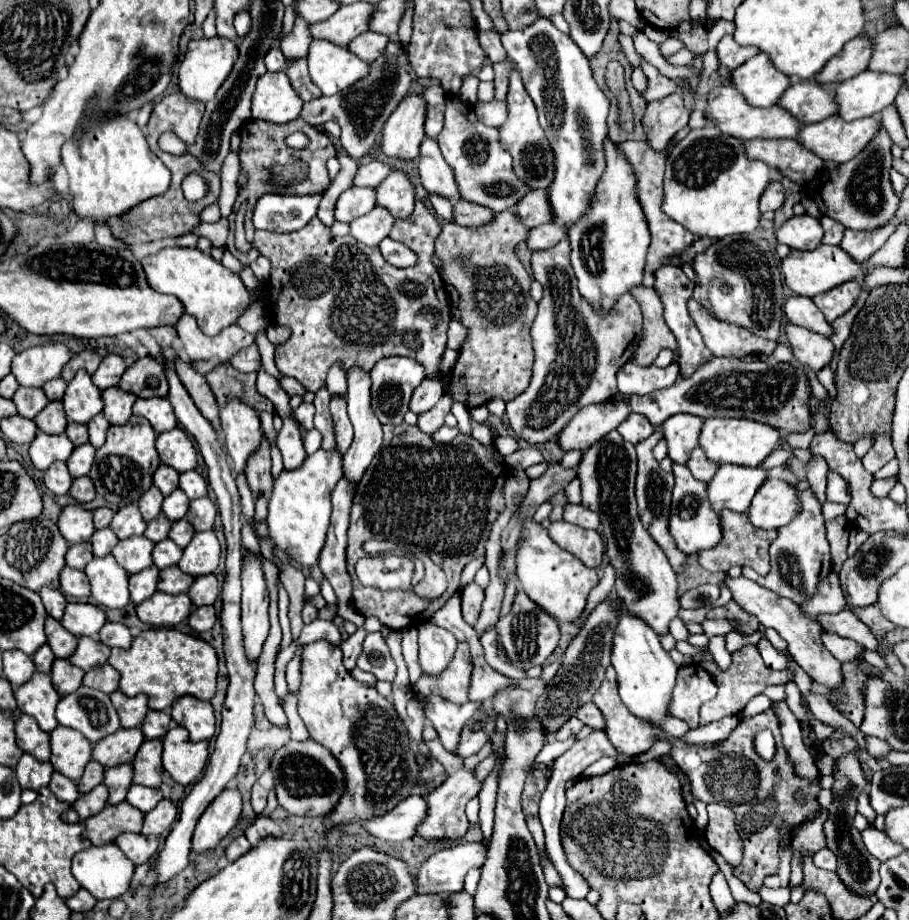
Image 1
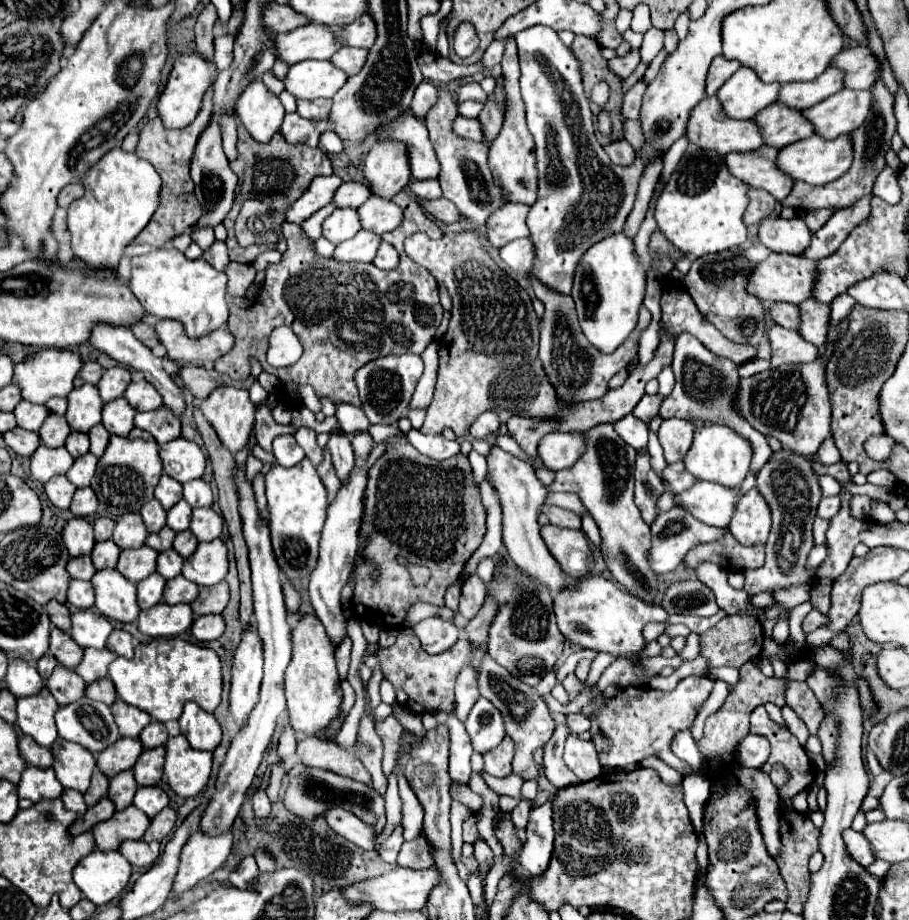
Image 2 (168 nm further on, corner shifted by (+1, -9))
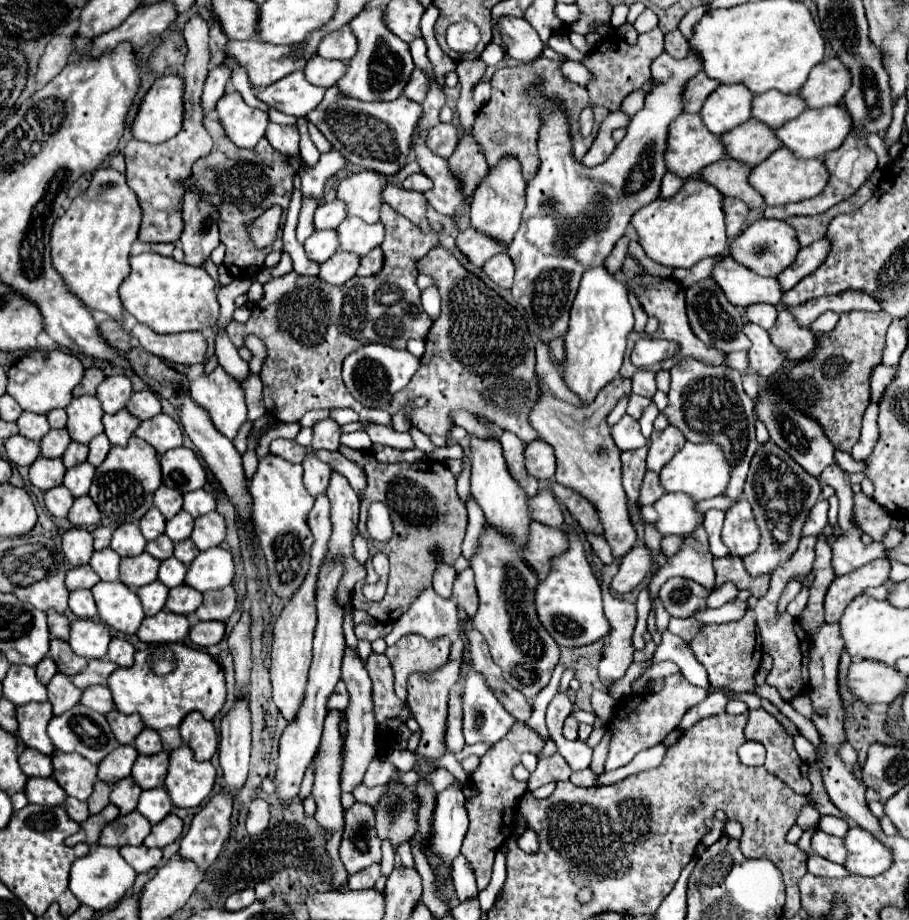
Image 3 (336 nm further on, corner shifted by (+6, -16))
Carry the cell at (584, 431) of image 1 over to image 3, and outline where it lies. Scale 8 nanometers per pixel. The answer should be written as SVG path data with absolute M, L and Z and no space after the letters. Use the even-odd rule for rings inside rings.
M543 440L527 442L523 456L525 456L527 472L531 476L535 476L537 480L553 478L553 474L555 474L555 456L553 456L553 448L549 444L545 444Z

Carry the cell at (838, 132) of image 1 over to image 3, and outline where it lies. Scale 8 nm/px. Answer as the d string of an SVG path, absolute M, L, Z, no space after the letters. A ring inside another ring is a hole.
M779 148L777 152L773 152L765 162L755 166L749 174L749 184L763 196L767 206L801 202L801 200L813 198L823 190L827 180L829 180L829 174L821 160L817 160L817 158L799 160L787 148Z

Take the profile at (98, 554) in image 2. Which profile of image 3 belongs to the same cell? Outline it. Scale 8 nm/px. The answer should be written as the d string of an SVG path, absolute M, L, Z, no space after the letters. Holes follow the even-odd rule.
M105 548L105 550L93 552L89 566L95 570L95 574L101 580L117 580L117 576L119 576L119 562L121 562L121 556L115 554L111 548Z

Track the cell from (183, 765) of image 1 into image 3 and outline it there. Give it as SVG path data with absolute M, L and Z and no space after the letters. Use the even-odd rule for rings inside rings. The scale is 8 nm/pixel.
M189 746L171 752L165 788L177 808L199 806L215 784L215 768L211 762L197 762Z

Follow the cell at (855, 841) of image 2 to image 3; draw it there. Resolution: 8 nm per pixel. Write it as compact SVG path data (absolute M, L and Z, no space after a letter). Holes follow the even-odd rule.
M819 828L815 830L815 834L811 838L811 848L815 854L819 854L831 862L837 862L837 864L843 864L847 858L847 850L843 846L843 840L835 838L831 834L825 834Z

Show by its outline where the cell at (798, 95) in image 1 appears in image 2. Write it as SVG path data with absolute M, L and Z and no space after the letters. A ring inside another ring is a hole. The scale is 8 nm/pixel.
M784 103L768 105L754 119L762 127L766 145L778 149L814 135L810 121L804 117L804 111L796 111Z

